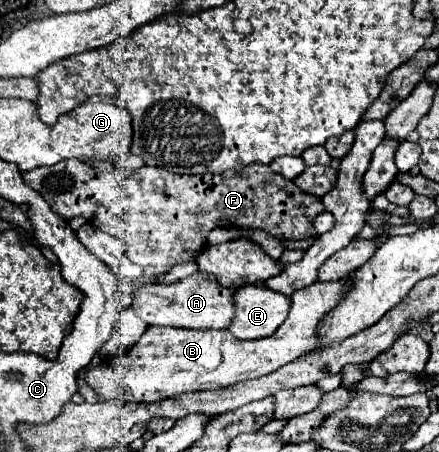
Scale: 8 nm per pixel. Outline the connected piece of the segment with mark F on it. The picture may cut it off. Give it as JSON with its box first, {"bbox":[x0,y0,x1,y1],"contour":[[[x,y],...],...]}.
{"bbox":[22,159,324,275],"contour":[[[68,159],[52,167],[40,167],[22,173],[28,187],[44,197],[56,215],[62,219],[72,219],[84,215],[88,223],[104,233],[120,239],[128,249],[128,259],[142,267],[146,275],[162,275],[176,263],[190,261],[196,251],[202,249],[206,237],[216,227],[250,227],[268,231],[280,239],[308,239],[316,235],[314,219],[324,211],[320,197],[312,197],[296,189],[296,185],[276,173],[270,165],[248,165],[242,171],[228,173],[204,173],[204,175],[178,175],[160,167],[142,167],[132,177],[122,177],[120,169],[98,171],[82,161]]]}

